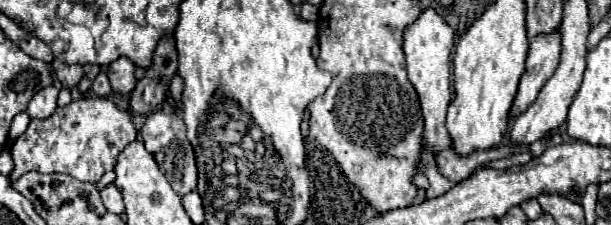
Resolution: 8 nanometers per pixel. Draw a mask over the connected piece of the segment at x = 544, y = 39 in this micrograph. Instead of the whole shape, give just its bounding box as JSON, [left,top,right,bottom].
[512,27,562,115]

